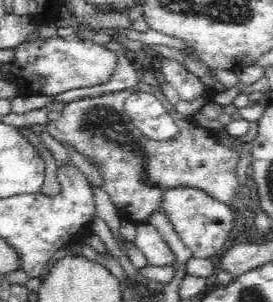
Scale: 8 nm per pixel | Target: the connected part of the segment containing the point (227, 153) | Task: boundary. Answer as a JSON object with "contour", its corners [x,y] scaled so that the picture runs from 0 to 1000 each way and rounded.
{"contour":[[[495,291],[355,321],[308,321],[234,348],[223,384],[172,407],[168,437],[227,477],[260,477],[282,503],[352,550],[377,583],[381,623],[432,709],[473,735],[538,735],[549,709],[586,692],[604,626],[637,616],[707,616],[853,685],[853,662],[890,626],[864,579],[883,517],[868,483],[799,477],[766,430],[692,407],[634,358],[619,377],[641,391],[659,437],[612,467],[546,464],[509,440],[454,361],[454,331]]]}

